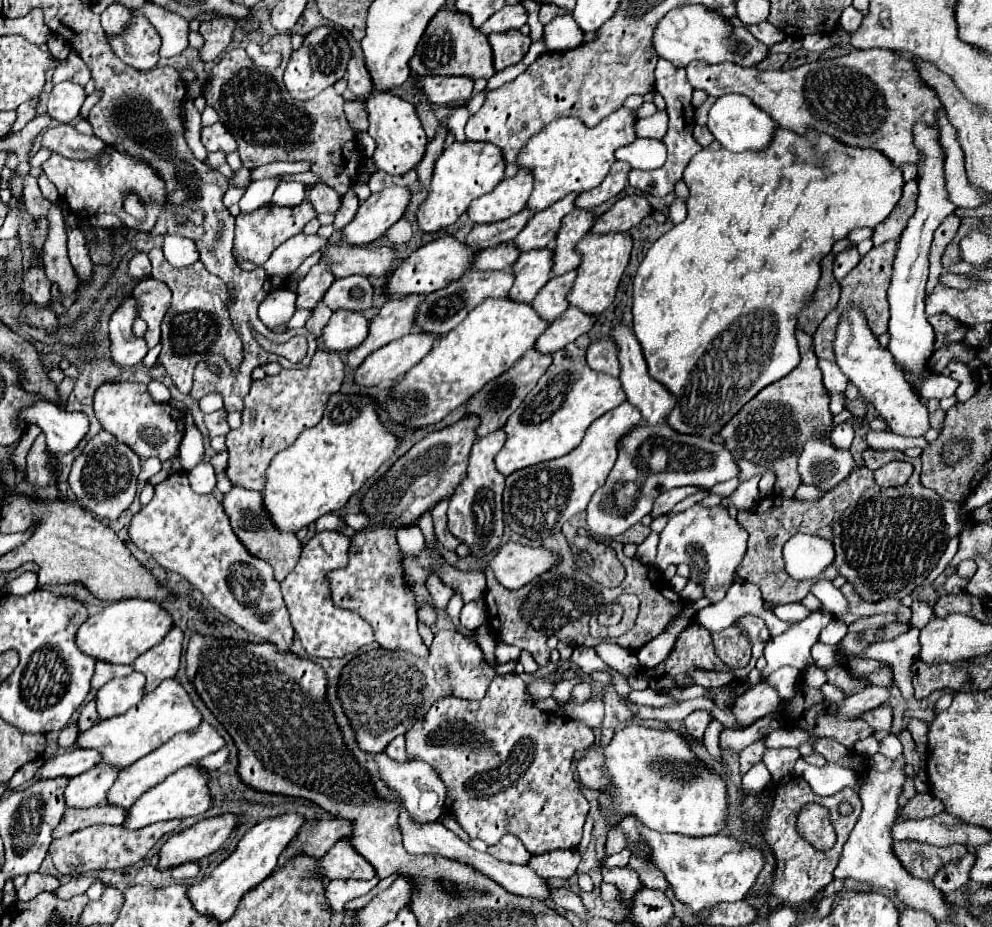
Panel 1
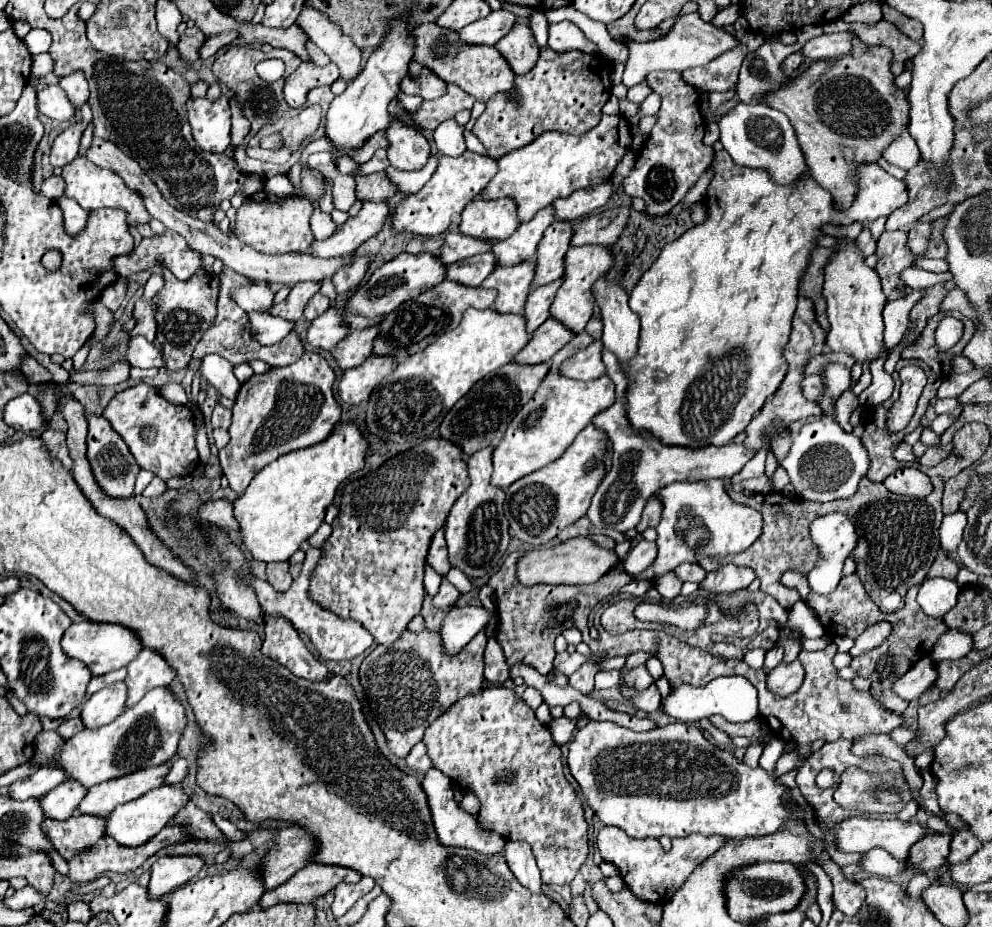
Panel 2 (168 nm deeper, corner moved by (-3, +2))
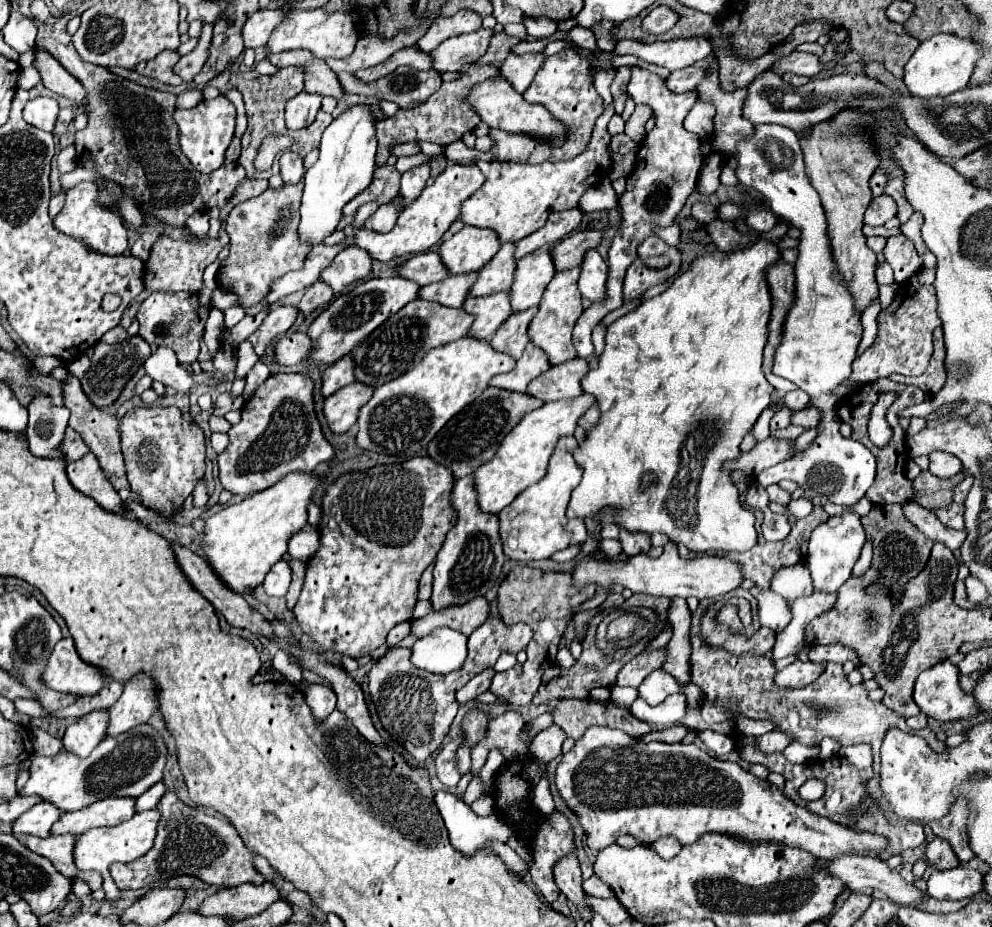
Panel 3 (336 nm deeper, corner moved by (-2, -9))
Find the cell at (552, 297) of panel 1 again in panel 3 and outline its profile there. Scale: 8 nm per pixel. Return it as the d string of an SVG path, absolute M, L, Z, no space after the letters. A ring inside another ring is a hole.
M537 307L509 315L509 319L489 339L489 345L495 347L495 351L507 353L513 359L519 359L525 351L525 345L529 343L527 327L529 327L529 321L533 319L535 313L537 313Z

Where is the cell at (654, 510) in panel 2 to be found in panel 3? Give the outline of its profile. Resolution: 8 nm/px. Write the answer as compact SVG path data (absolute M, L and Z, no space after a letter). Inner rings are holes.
M621 529L619 543L621 543L623 553L627 557L633 557L633 555L639 555L639 553L647 553L651 549L651 537L647 533L629 533L629 531Z

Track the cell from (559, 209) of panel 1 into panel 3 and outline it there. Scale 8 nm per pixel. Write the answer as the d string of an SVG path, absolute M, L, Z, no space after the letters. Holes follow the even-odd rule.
M503 243L497 255L479 271L475 285L469 289L469 297L483 297L499 291L507 291L515 273L515 243Z

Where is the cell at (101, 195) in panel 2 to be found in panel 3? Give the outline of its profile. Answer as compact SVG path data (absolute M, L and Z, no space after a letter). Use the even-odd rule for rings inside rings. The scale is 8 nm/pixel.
M83 181L67 191L67 201L63 211L55 217L53 225L63 235L69 235L81 243L85 243L91 251L99 251L101 255L121 255L129 243L127 243L127 229L123 227L123 221L117 211L105 209L97 205L97 187L91 181Z

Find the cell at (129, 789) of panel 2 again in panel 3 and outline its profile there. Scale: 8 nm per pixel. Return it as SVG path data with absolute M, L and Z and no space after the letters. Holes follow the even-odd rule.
M101 799L81 811L63 813L51 827L51 835L81 835L93 827L113 827L135 815L135 799Z

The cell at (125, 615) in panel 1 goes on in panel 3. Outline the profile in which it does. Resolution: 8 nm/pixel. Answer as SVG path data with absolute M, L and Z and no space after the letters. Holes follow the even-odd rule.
M71 637L61 639L55 645L51 657L47 659L45 671L41 673L41 681L55 691L79 697L93 695L105 685L101 671L81 661Z

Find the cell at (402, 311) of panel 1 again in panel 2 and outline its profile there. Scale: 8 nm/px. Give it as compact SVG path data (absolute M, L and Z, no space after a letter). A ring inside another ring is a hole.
M380 324L370 326L370 328L366 328L366 330L352 330L350 336L346 336L346 338L332 350L334 358L338 360L338 366L340 366L342 370L360 366L360 364L372 354L374 340L378 338L378 330L380 330Z

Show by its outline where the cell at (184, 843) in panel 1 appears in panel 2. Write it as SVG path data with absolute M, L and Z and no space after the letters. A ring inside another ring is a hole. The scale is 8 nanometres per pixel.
M184 854L184 856L160 856L150 872L150 884L148 894L152 898L160 898L164 894L174 892L176 888L184 886L194 878L204 866L204 858L198 854Z

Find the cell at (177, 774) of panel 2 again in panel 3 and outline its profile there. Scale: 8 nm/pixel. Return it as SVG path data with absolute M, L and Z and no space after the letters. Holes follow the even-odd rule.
M157 783L153 785L149 791L145 791L145 795L141 795L141 799L137 799L137 811L145 811L145 809L155 809L159 799L163 797L165 793L165 785L163 783Z

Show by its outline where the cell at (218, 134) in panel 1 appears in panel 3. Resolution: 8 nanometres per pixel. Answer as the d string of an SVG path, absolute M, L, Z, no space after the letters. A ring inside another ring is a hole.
M219 95L217 99L201 101L193 109L175 109L173 119L179 127L181 151L193 163L193 167L201 173L213 173L219 169L225 159L225 149L235 133L235 107L223 95Z

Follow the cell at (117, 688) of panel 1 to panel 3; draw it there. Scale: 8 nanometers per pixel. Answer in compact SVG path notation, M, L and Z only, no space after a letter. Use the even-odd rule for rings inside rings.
M93 711L77 719L73 725L67 727L63 735L63 749L77 757L87 757L105 737L107 723L107 711Z

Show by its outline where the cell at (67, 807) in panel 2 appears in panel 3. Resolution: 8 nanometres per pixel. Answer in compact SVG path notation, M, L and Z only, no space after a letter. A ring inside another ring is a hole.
M37 803L29 811L25 811L17 821L11 825L11 833L21 839L25 835L47 837L51 825L61 817L61 811L51 803Z

